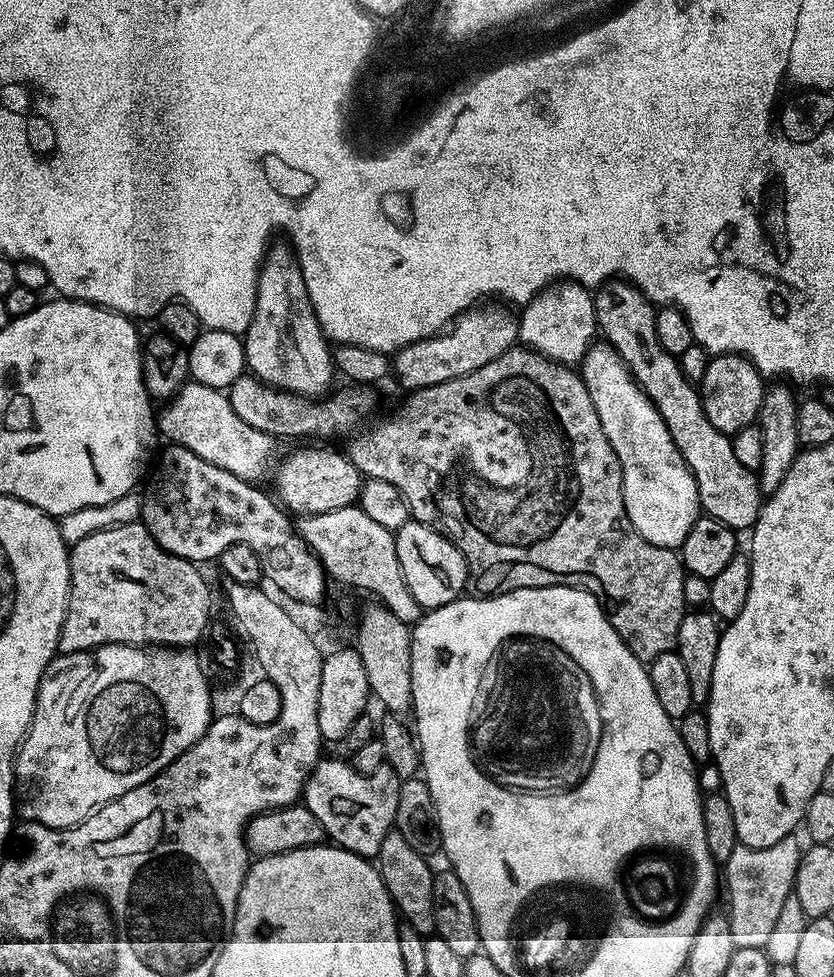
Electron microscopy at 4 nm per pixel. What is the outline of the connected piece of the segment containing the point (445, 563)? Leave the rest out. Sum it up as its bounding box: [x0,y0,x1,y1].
[395,518,468,609]

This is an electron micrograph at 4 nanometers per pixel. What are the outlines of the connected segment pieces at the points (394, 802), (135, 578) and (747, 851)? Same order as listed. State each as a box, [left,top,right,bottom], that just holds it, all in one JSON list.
[[302,758,401,858],[60,523,212,653],[724,835,802,948]]

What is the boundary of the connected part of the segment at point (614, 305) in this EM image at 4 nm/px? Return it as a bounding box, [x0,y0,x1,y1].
[594,278,762,529]

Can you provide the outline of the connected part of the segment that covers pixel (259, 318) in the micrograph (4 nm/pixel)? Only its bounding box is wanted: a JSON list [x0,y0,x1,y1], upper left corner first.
[243,243,334,398]

